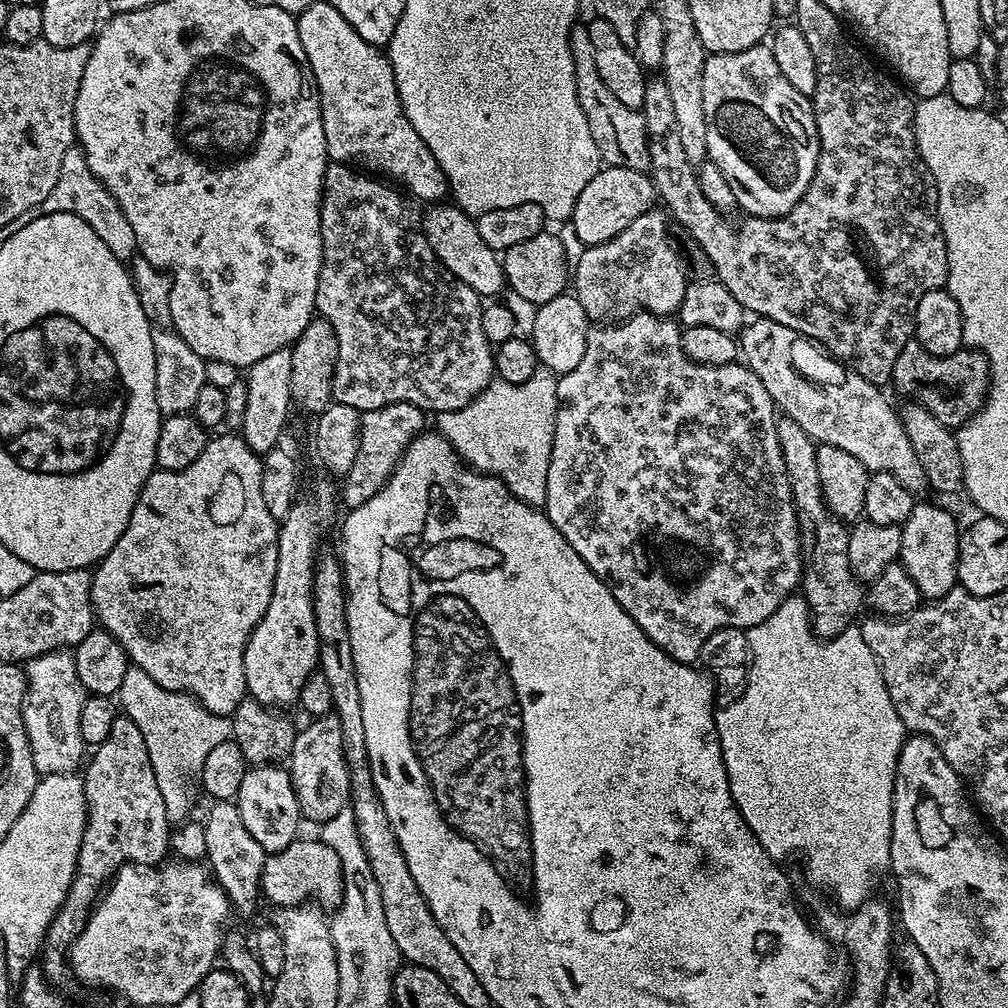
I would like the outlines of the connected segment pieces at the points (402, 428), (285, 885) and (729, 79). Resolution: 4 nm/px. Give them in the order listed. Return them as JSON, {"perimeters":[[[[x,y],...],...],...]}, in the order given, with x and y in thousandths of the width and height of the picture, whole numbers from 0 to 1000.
{"perimeters":[[[[394,397],[391,401],[384,401],[382,405],[372,405],[358,412],[357,441],[351,454],[351,462],[347,462],[345,469],[340,472],[339,483],[335,488],[342,505],[348,506],[367,498],[367,494],[371,494],[371,490],[379,486],[407,438],[422,428],[421,416],[423,410],[416,400],[403,397]]],[[[295,831],[282,843],[263,848],[258,883],[261,892],[266,892],[274,901],[292,901],[296,897],[313,895],[322,902],[332,902],[341,890],[339,855],[335,855],[335,847],[331,847],[331,843],[327,843],[327,839],[323,839],[316,831]]],[[[761,43],[731,52],[711,52],[698,61],[696,97],[700,113],[701,158],[716,169],[731,203],[743,214],[778,214],[796,196],[810,172],[813,138],[806,100],[792,93],[776,73]]]]}

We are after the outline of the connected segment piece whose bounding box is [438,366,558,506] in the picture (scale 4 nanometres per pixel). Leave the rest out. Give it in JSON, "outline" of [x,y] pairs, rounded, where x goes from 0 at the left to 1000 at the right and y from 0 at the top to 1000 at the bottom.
{"outline":[[[532,364],[530,371],[517,381],[503,381],[498,376],[484,382],[471,397],[461,405],[449,409],[436,410],[436,432],[441,433],[461,460],[474,468],[493,472],[516,496],[529,502],[539,502],[542,498],[542,470],[540,461],[540,425],[550,425],[552,418],[553,372],[545,365]]]}

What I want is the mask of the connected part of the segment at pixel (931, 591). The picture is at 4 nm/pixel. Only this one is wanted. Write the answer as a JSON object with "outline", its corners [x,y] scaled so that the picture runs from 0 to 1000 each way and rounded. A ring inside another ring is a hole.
{"outline":[[[913,498],[906,499],[903,514],[899,514],[899,518],[893,524],[895,542],[892,559],[896,560],[899,569],[903,569],[907,581],[911,581],[914,592],[918,596],[933,595],[943,583],[949,582],[948,566],[950,565],[950,542],[953,527],[953,521],[948,521],[947,514],[938,505],[932,504],[929,500],[913,500]]]}

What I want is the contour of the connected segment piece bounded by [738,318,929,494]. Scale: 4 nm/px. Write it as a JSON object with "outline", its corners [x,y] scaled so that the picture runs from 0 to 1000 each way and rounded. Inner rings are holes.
{"outline":[[[743,316],[733,330],[732,345],[736,350],[737,360],[741,361],[744,367],[748,367],[748,371],[752,371],[752,375],[756,375],[756,383],[760,383],[760,387],[767,399],[770,400],[771,406],[777,412],[786,413],[788,419],[792,419],[792,423],[796,423],[796,427],[800,427],[800,431],[804,431],[804,435],[809,437],[811,440],[831,442],[831,446],[839,446],[839,450],[847,450],[847,454],[851,454],[851,458],[855,458],[855,462],[859,462],[862,469],[882,468],[887,470],[887,474],[891,474],[891,478],[895,478],[895,482],[899,482],[899,486],[903,486],[906,490],[913,490],[913,487],[922,483],[915,458],[911,458],[911,450],[907,450],[907,442],[903,442],[903,435],[899,435],[899,427],[893,418],[892,408],[888,404],[885,406],[884,399],[873,390],[876,388],[870,382],[864,381],[859,375],[855,375],[855,371],[851,371],[845,365],[840,365],[838,361],[834,361],[828,353],[818,349],[809,337],[803,337],[801,333],[795,333],[793,329],[784,327],[784,323],[776,323],[776,319],[768,319],[767,317]]]}

